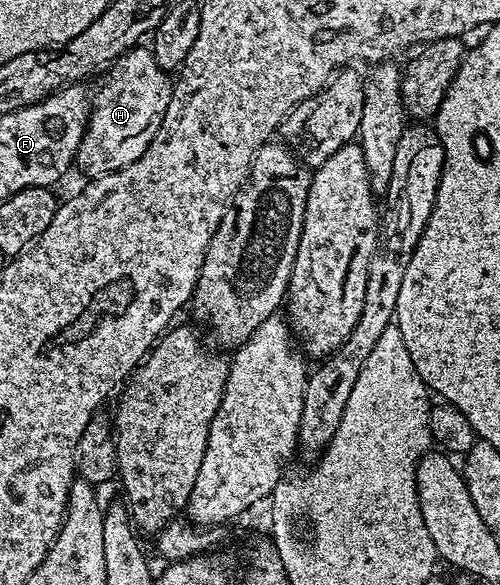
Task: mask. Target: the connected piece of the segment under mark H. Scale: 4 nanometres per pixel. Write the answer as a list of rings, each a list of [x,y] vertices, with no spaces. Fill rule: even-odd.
[[[138,46],[124,52],[118,60],[112,61],[111,67],[101,78],[97,93],[94,96],[92,93],[91,96],[89,121],[85,124],[85,133],[79,142],[75,161],[76,171],[81,171],[85,178],[96,178],[105,176],[108,172],[118,172],[120,168],[125,168],[131,162],[135,162],[135,158],[139,158],[143,150],[147,150],[151,138],[155,138],[173,93],[174,81],[170,73],[163,71],[157,65],[152,47],[149,46]]]

